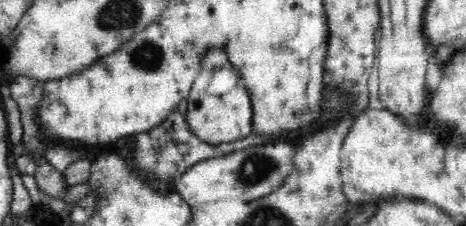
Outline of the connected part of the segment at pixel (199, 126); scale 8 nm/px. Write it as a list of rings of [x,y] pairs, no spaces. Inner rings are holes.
[[[215,49],[211,55],[205,53],[201,61],[201,67],[197,77],[193,83],[189,97],[187,123],[193,134],[195,134],[202,141],[207,141],[211,145],[217,143],[229,143],[247,137],[247,135],[254,133],[253,130],[253,113],[251,113],[252,105],[247,93],[247,87],[243,87],[243,83],[239,83],[239,87],[233,87],[231,91],[227,91],[224,95],[209,95],[207,87],[213,81],[213,73],[219,69],[231,69],[232,63],[229,61],[225,51]]]

